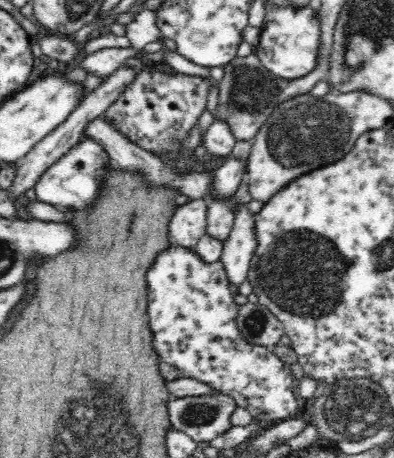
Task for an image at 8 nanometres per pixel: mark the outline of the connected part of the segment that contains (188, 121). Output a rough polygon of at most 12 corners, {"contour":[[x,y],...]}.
{"contour":[[141,69],[104,118],[169,156],[207,107],[211,78]]}

